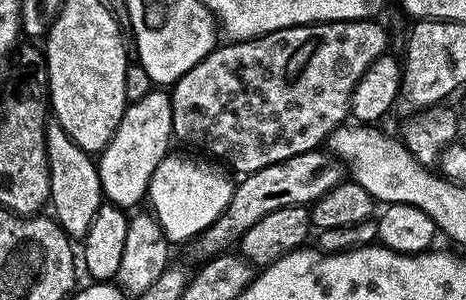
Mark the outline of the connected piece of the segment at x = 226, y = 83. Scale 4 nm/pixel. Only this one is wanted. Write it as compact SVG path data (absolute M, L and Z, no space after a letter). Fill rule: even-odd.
M374 20L327 22L324 26L327 34L319 38L317 25L289 26L271 34L230 40L227 46L219 45L173 83L169 91L173 137L195 146L198 149L195 151L205 152L211 159L221 160L231 171L239 170L242 176L317 149L334 127L347 121L350 94L356 84L354 74L368 69L377 60L374 54L381 56L378 50L387 53L386 34L376 23Z

